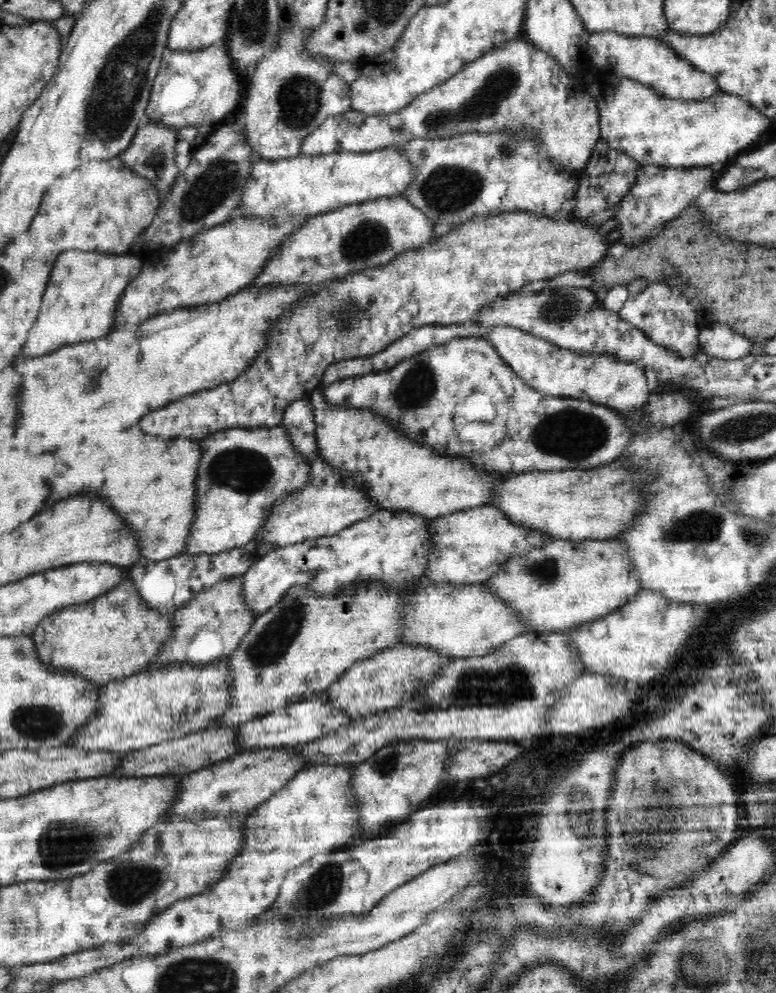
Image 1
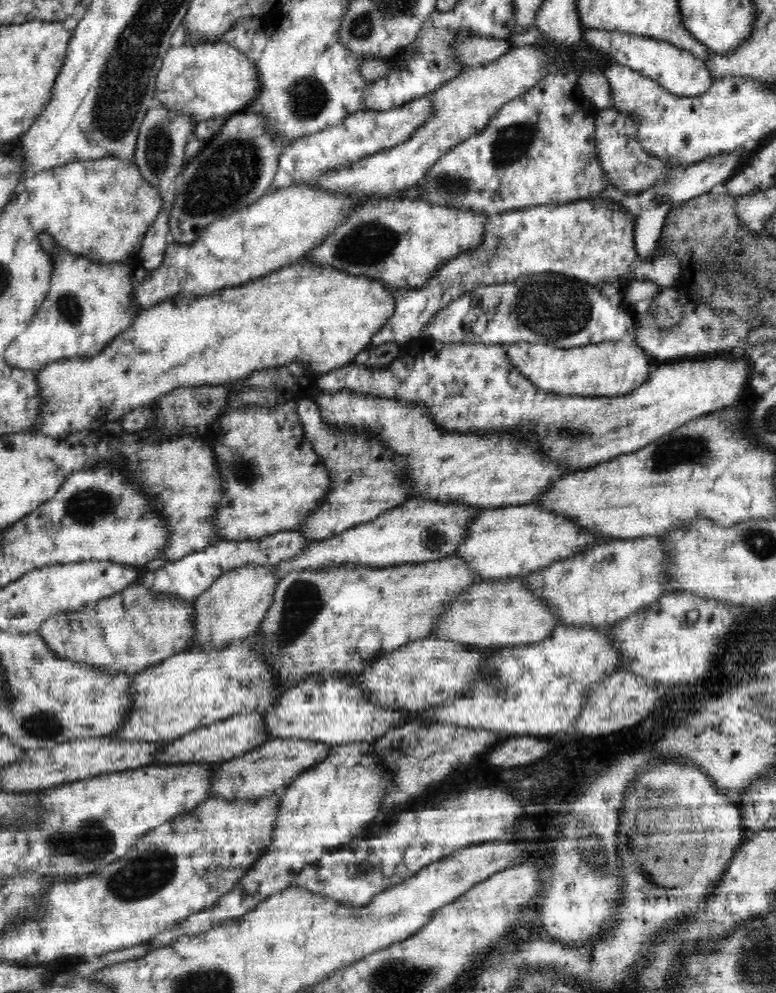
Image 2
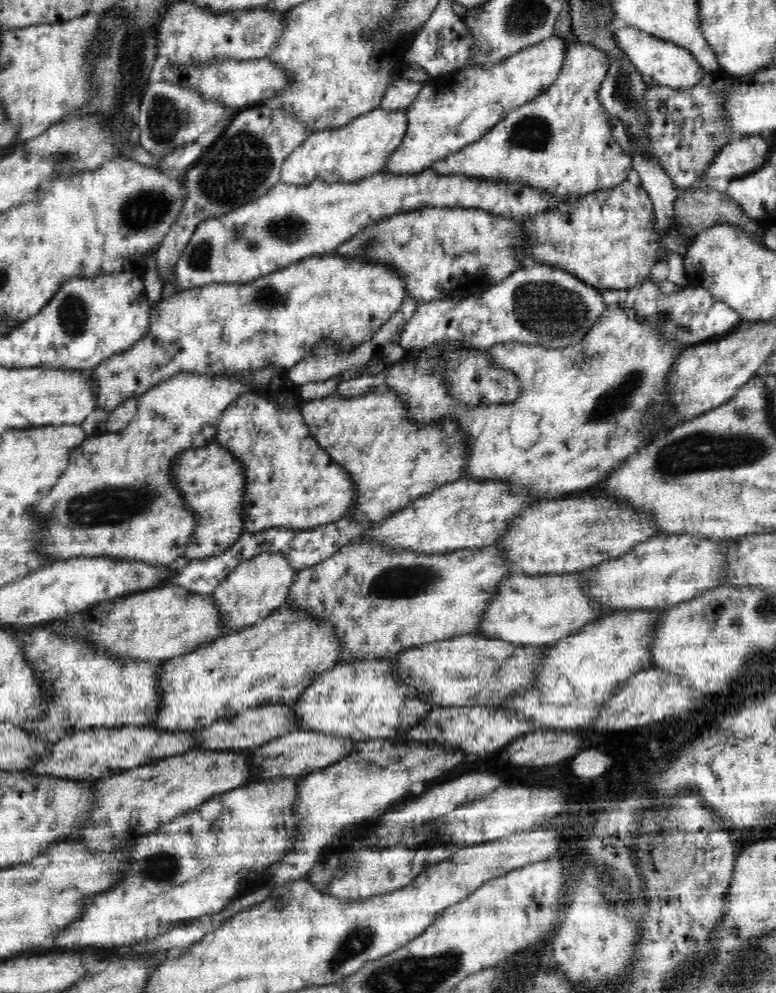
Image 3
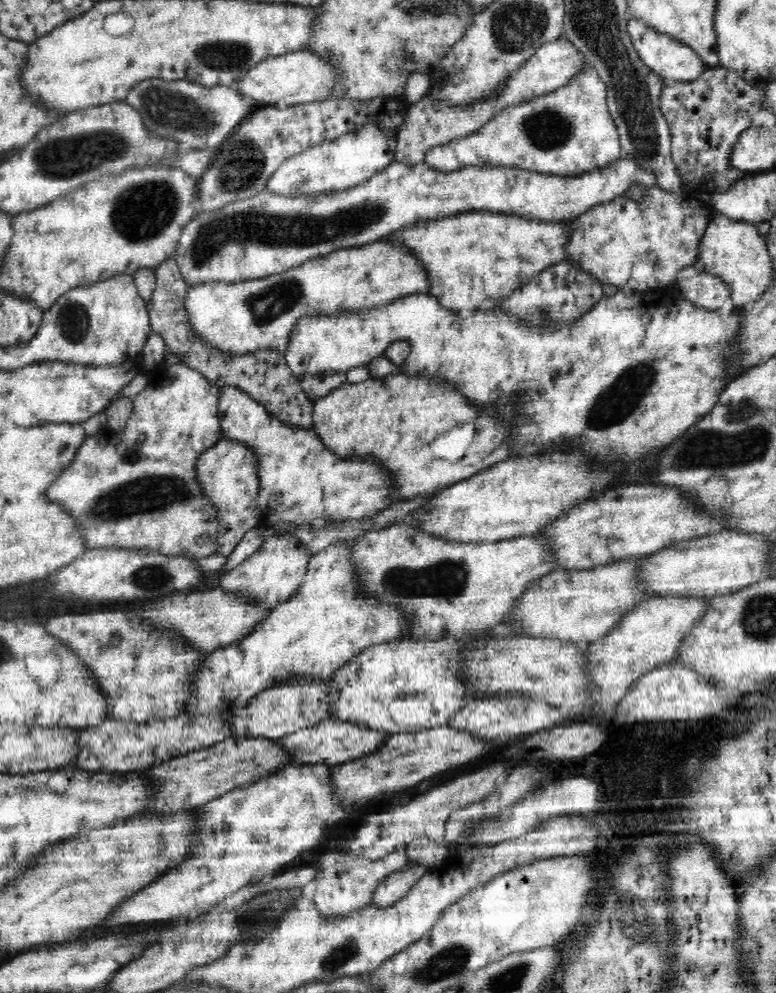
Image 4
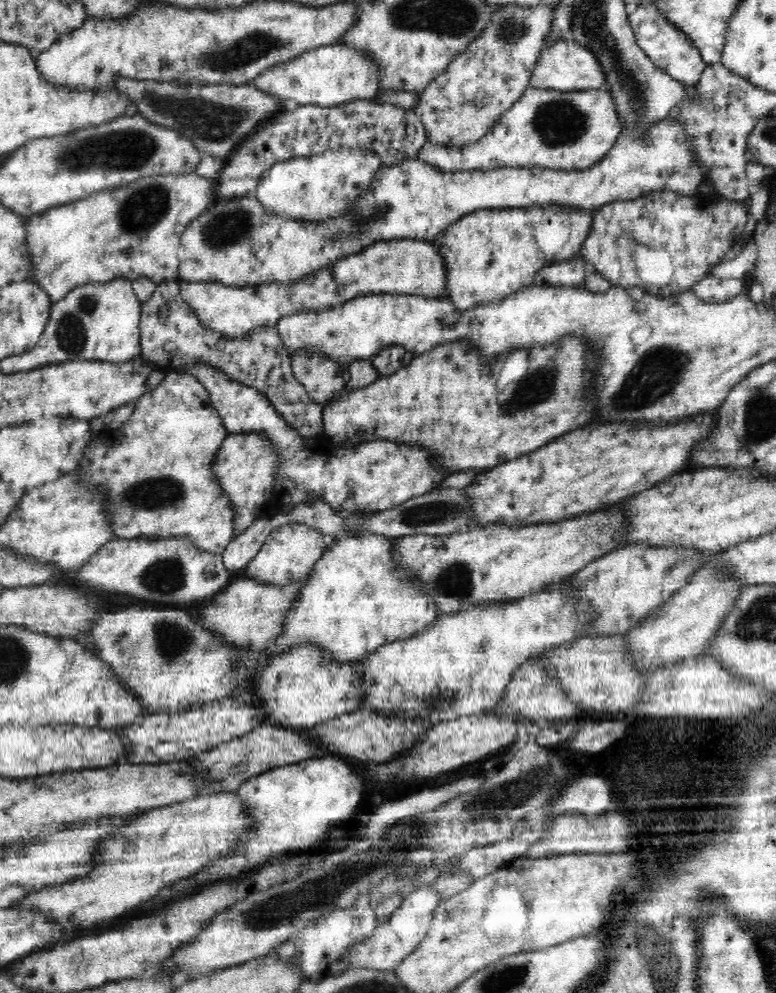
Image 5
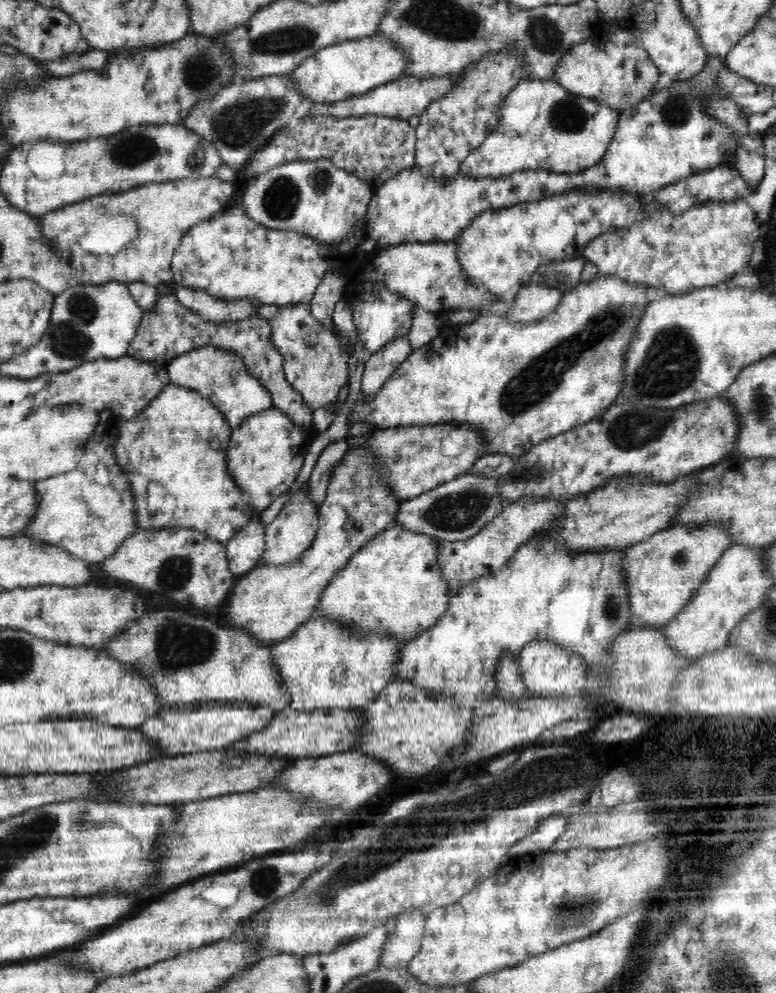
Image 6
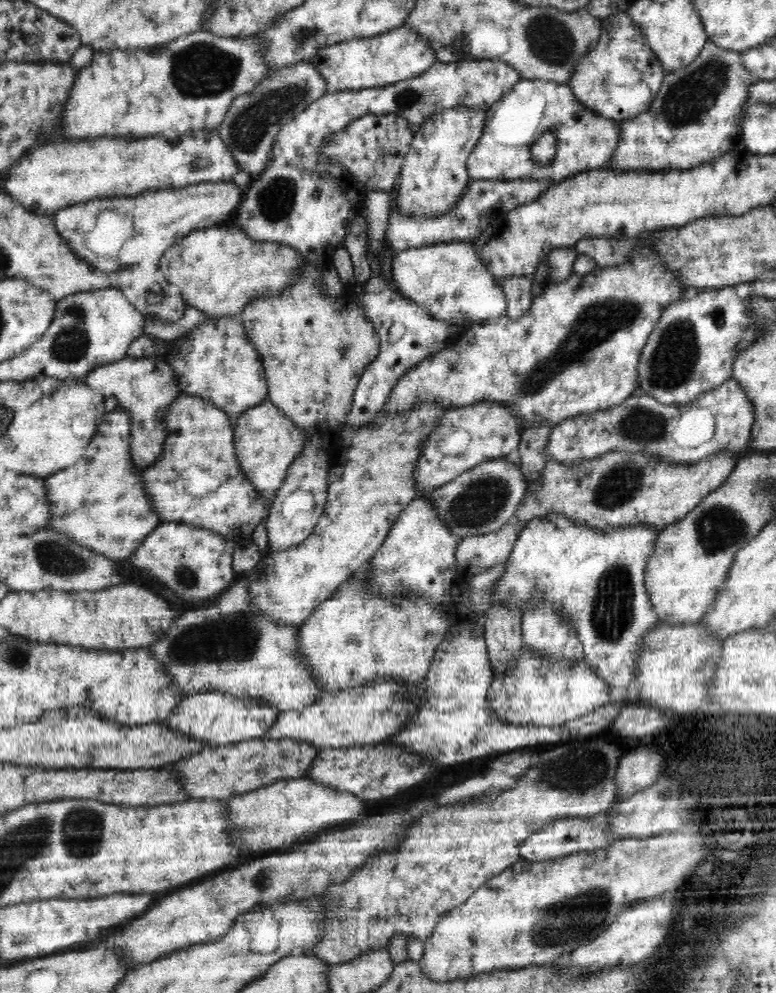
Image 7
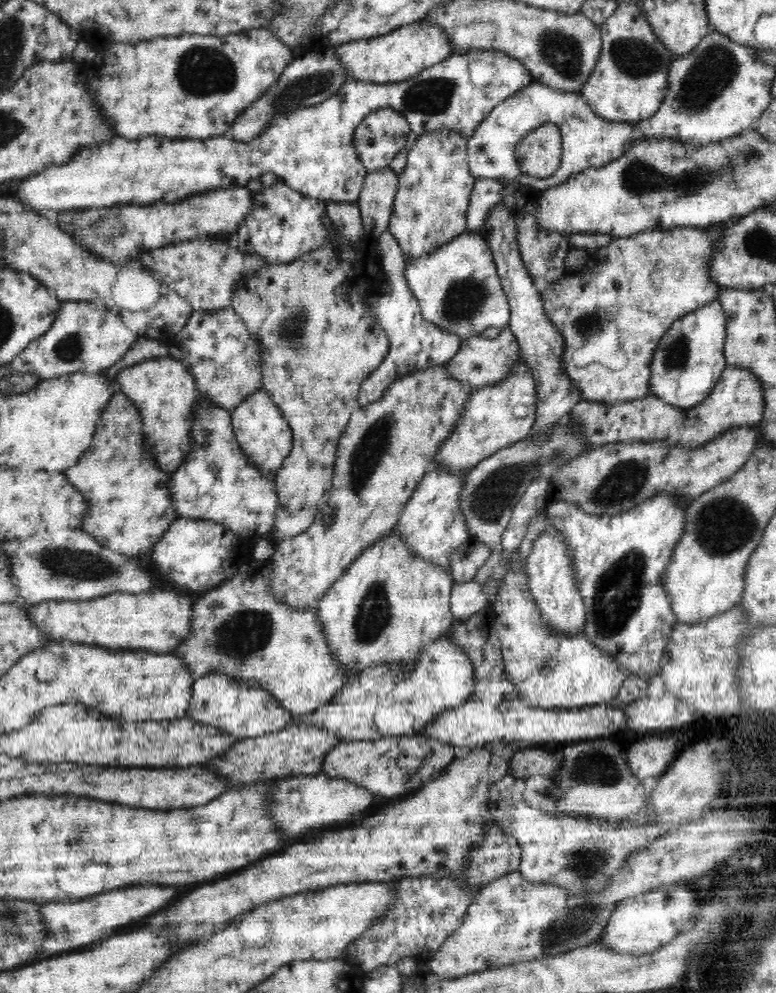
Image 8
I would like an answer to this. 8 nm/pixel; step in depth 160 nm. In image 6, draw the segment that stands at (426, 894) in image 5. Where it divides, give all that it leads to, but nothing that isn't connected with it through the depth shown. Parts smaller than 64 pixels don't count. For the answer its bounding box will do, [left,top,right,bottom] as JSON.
[381,909,425,968]

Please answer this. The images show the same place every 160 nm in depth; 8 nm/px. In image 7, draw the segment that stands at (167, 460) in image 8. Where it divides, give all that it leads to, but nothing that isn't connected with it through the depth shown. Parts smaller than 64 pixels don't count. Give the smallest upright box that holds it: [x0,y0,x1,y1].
[85,356,182,472]

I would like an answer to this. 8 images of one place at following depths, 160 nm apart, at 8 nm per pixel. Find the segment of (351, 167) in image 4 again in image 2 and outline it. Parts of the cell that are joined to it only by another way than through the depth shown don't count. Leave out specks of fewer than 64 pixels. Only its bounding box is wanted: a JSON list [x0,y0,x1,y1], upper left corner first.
[279,96,432,184]

